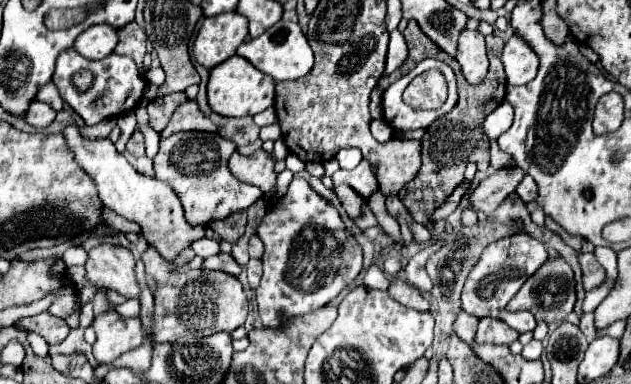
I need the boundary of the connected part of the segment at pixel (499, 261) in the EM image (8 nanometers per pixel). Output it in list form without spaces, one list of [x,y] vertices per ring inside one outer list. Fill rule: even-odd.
[[[515,233],[511,237],[503,237],[495,243],[491,243],[479,263],[473,267],[471,275],[467,277],[461,301],[463,301],[463,309],[477,317],[495,317],[505,321],[507,325],[511,325],[515,331],[525,333],[525,331],[533,331],[535,329],[535,319],[531,319],[531,315],[527,315],[527,311],[519,311],[519,313],[509,313],[505,307],[507,303],[515,297],[515,293],[521,289],[521,285],[547,261],[547,249],[543,243],[539,243],[537,239],[531,239],[527,233]]]

